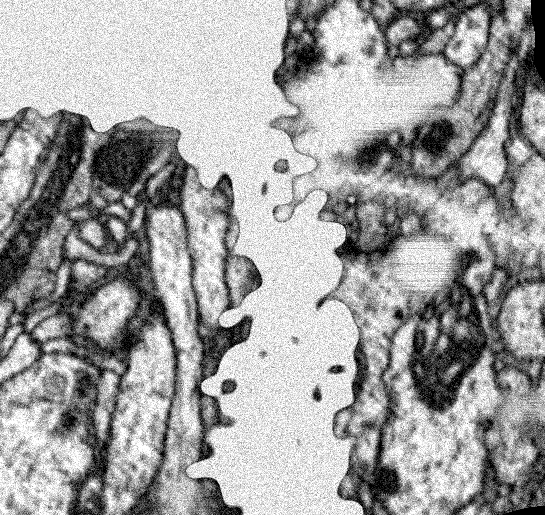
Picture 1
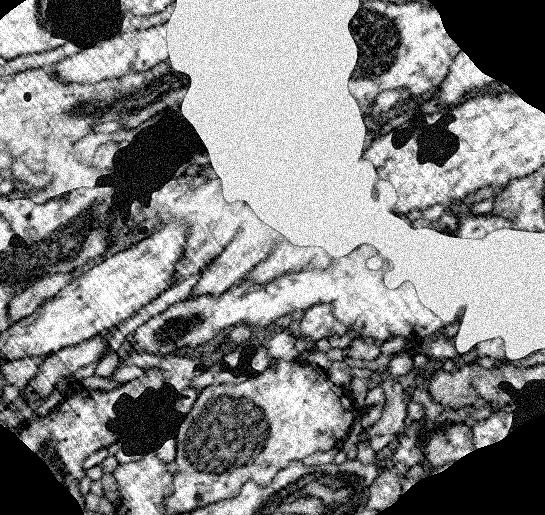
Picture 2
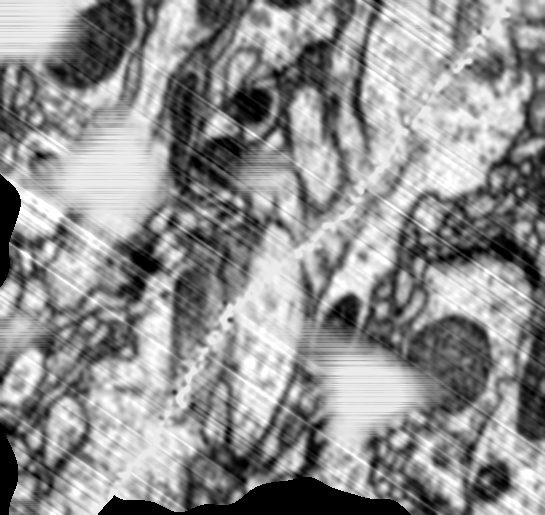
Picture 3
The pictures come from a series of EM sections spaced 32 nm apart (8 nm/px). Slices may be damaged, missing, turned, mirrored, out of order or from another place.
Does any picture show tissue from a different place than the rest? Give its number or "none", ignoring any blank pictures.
none

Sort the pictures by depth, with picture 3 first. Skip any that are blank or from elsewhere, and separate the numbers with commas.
3, 2, 1

